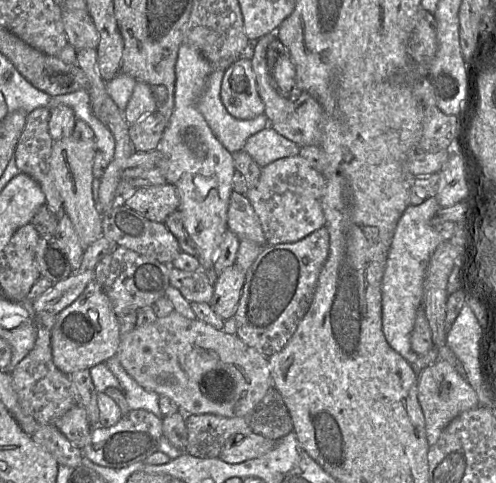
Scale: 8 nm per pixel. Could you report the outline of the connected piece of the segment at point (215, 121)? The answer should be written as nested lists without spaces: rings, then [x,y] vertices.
[[[212,71],[198,109],[221,144],[232,154],[241,151],[249,137],[269,126],[265,114],[250,120],[231,116],[221,100],[224,71]]]

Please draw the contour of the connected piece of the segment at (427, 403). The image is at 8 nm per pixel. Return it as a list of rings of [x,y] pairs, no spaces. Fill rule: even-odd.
[[[438,359],[418,375],[418,400],[422,407],[427,441],[433,446],[446,426],[459,414],[479,406],[476,392],[467,380],[447,361]]]

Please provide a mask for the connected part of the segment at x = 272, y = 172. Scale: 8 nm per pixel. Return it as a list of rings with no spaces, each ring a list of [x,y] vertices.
[[[300,155],[276,160],[262,168],[257,185],[249,189],[250,200],[269,245],[297,242],[325,226],[321,199],[326,179]]]

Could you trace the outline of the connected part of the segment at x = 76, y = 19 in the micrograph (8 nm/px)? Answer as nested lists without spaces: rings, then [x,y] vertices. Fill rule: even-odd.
[[[62,6],[62,20],[69,45],[75,50],[96,50],[99,34],[88,11],[70,11]]]

